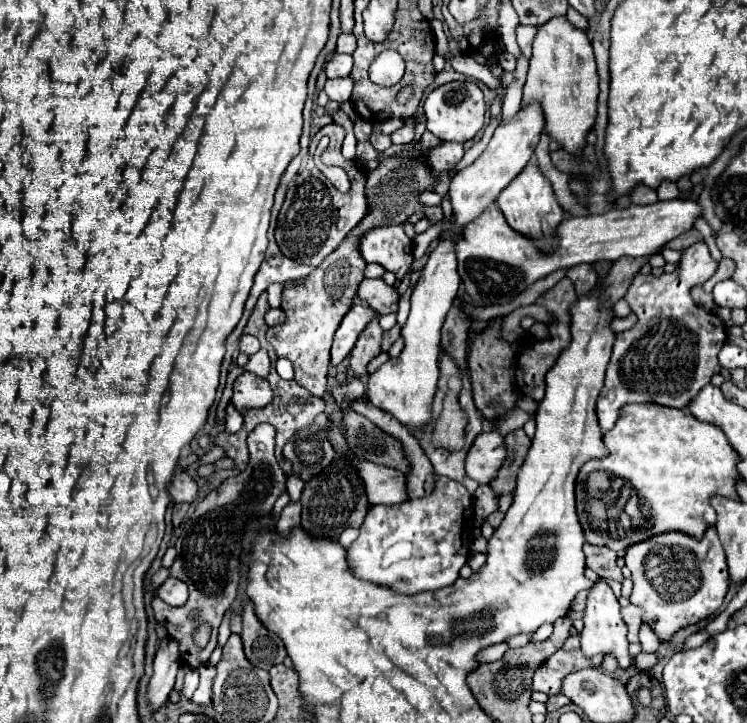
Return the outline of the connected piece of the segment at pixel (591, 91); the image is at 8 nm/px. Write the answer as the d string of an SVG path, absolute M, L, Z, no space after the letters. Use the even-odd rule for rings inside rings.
M555 16L549 22L537 26L533 40L533 56L523 88L523 104L539 100L545 114L545 132L557 140L563 150L579 154L585 146L585 138L593 128L597 116L597 66L587 32L575 28L567 16Z

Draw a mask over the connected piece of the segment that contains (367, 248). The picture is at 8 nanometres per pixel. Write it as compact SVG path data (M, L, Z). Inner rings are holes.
M379 226L359 236L359 254L365 262L377 262L385 270L393 272L399 280L405 276L413 262L411 238L403 232L403 226Z

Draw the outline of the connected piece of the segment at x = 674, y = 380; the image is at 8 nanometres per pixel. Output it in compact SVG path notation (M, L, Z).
M697 242L683 250L679 270L658 277L635 274L625 300L637 316L637 324L631 330L615 334L605 386L597 400L597 416L603 432L615 426L619 410L627 404L657 402L669 408L687 408L701 388L711 382L711 376L721 372L717 356L727 342L725 324L701 310L689 294L693 286L707 282L715 270L717 262L711 258L707 244Z

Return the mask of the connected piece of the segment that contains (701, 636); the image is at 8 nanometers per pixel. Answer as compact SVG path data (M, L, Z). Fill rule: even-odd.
M701 630L690 637L684 643L683 649L696 648L701 646L705 641L710 639L711 635L706 630Z

